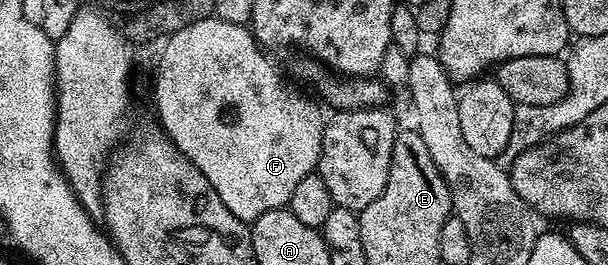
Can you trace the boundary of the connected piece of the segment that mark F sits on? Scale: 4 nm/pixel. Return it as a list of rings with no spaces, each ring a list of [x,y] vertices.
[[[215,16],[204,18],[168,35],[163,45],[157,62],[157,79],[153,82],[160,129],[207,176],[207,184],[227,204],[227,212],[240,222],[251,224],[263,212],[288,207],[291,191],[299,180],[316,171],[326,128],[323,118],[321,122],[322,107],[281,79],[269,59],[272,57],[257,45],[248,25],[227,24]]]

